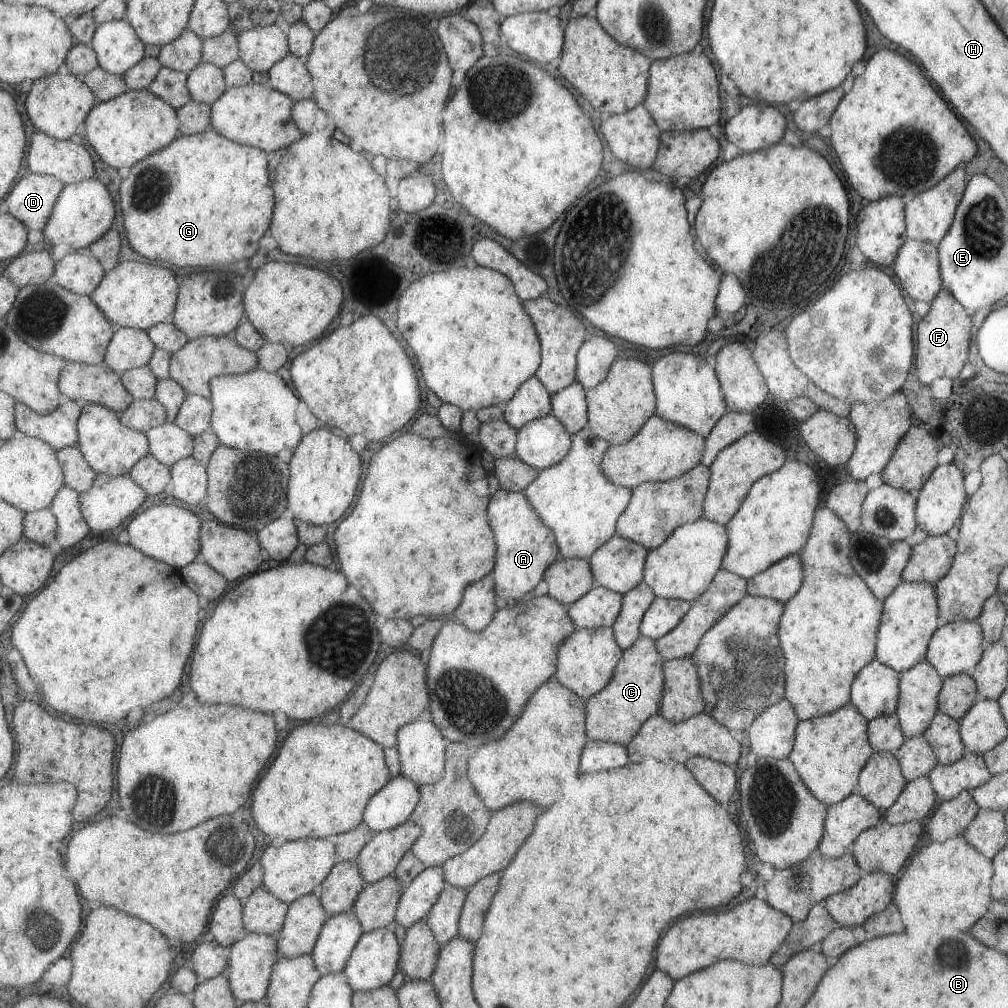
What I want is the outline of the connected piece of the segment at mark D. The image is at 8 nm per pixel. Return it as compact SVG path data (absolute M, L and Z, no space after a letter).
M27 173L17 180L15 188L8 194L8 210L30 231L43 231L65 185L62 180L52 176Z

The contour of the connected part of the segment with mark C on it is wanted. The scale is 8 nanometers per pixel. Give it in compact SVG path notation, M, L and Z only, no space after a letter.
M640 636L629 649L622 650L622 658L606 688L586 699L586 734L589 740L605 741L624 747L634 740L643 722L650 716L657 715L660 709L663 696L662 662L654 641L647 637Z

